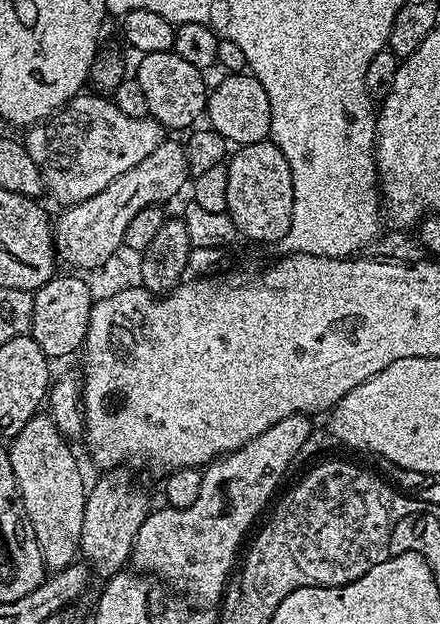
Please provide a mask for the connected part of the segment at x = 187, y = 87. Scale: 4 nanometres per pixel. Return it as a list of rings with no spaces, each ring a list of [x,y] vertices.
[[[174,50],[149,52],[138,59],[139,67],[133,70],[133,76],[149,104],[149,115],[154,118],[164,131],[183,130],[187,132],[204,117],[207,109],[209,82],[206,82],[204,71],[193,68],[186,60],[181,60]]]

